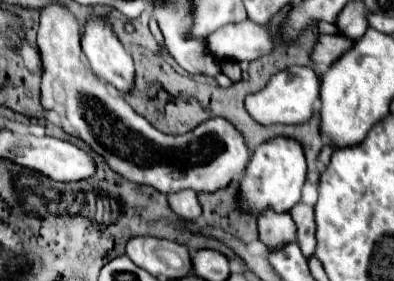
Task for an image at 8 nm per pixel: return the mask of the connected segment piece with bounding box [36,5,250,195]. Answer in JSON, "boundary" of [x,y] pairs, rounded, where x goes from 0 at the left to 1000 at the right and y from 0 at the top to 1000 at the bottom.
{"boundary":[[[127,18],[102,39],[102,103],[96,103],[96,181],[107,203],[107,338],[102,367],[117,395],[137,395],[152,416],[152,452],[162,473],[208,495],[239,544],[259,552],[274,594],[299,616],[305,630],[350,651],[381,658],[396,680],[431,694],[462,673],[492,673],[497,687],[543,687],[569,673],[594,630],[604,637],[635,573],[635,537],[604,473],[604,459],[579,438],[574,423],[543,416],[523,438],[503,445],[492,466],[467,480],[421,480],[391,459],[360,409],[350,409],[305,338],[274,331],[264,288],[254,288],[223,238],[208,224],[208,174],[203,174],[203,117],[198,75],[188,53],[157,18]]]}

